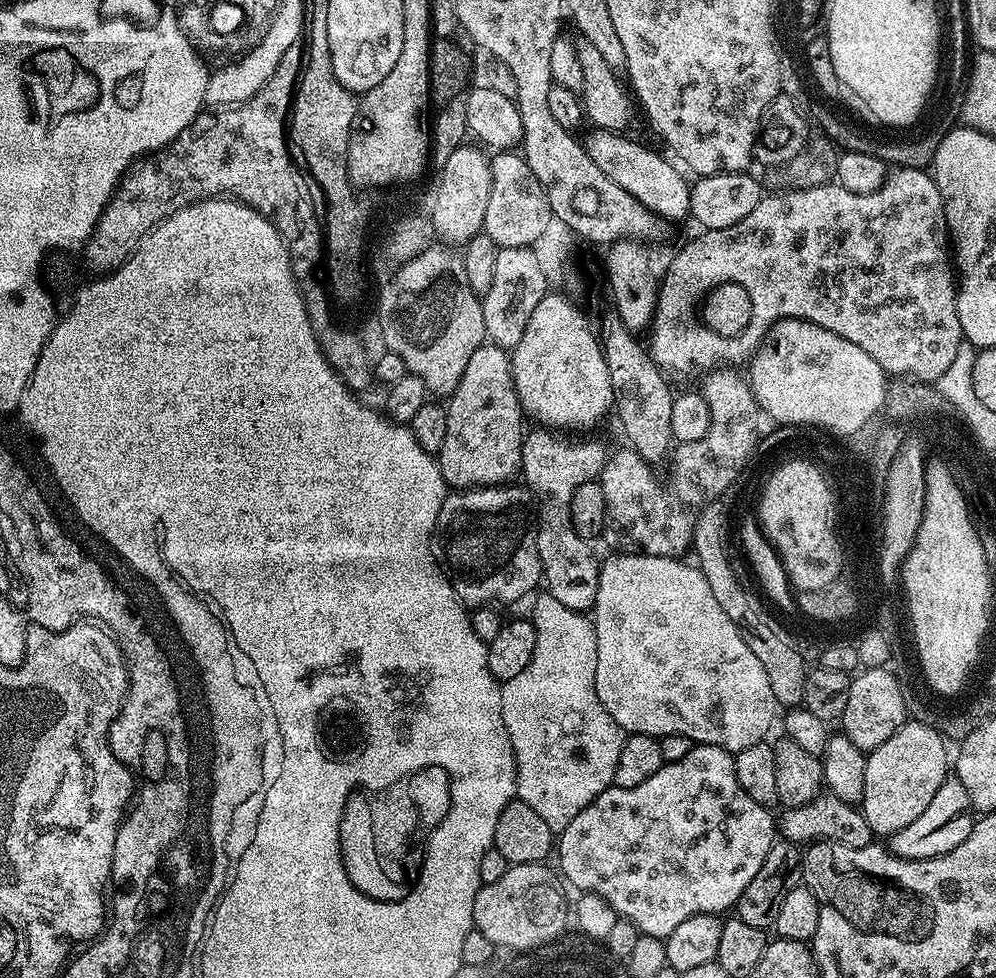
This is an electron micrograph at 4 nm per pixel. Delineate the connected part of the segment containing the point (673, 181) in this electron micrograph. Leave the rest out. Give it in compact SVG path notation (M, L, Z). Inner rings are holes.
M596 130L591 134L593 136L586 140L588 153L590 158L594 158L596 165L604 171L606 178L618 182L618 186L622 186L626 194L630 194L661 221L680 220L683 216L689 215L692 189L689 181L684 181L685 173L667 155L664 157L656 152L647 152L646 149L639 148L628 140L620 140L624 138L614 132Z

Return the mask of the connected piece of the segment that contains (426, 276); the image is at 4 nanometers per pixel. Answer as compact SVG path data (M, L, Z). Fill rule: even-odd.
M455 247L432 248L432 252L424 252L424 256L420 256L420 260L416 260L416 264L408 264L408 268L404 268L404 272L400 272L400 280L396 280L396 284L392 284L392 288L384 288L384 327L378 330L378 336L384 339L383 347L389 352L398 354L398 358L402 358L402 362L406 362L409 373L413 376L420 376L424 385L428 387L429 393L436 395L437 392L441 396L440 398L447 397L456 389L458 382L462 378L462 370L466 370L474 350L478 350L484 345L487 334L481 297L470 286L470 282L466 278L463 255L457 249L455 252Z

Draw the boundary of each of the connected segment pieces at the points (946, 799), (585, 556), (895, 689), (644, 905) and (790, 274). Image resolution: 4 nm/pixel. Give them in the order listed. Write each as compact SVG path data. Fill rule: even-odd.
M955 774L949 775L948 779L942 782L938 794L934 794L934 802L910 822L910 826L905 826L903 830L898 830L894 835L887 837L886 844L894 855L900 856L904 860L925 860L946 854L954 850L954 846L962 846L970 834L974 823L974 809L972 799Z
M536 426L533 432L531 429L522 442L520 472L536 501L538 558L543 583L548 583L547 595L570 610L587 613L596 606L601 561L592 553L593 545L572 528L572 503L578 486L599 477L610 452L596 440L571 440L568 436L547 426Z
M887 667L864 668L852 676L850 698L846 698L846 710L842 717L842 735L850 738L850 742L866 754L882 746L882 742L886 742L886 738L890 738L890 734L897 732L906 722L908 704L902 696L901 681L901 677L888 672Z
M698 744L693 746L690 754L686 754L686 758L680 758L678 762L664 763L658 770L658 774L646 778L646 782L642 782L642 786L607 788L602 794L598 794L598 798L594 798L594 802L590 802L590 806L586 806L582 810L582 814L578 814L578 818L574 818L574 822L570 822L570 826L566 826L559 833L559 875L569 885L572 883L577 888L577 893L591 894L603 899L621 921L631 924L641 936L667 938L687 919L695 916L715 916L724 914L727 908L728 911L735 909L742 890L746 890L750 878L754 878L754 874L758 874L763 860L766 859L766 854L770 854L770 846L778 838L778 824L775 819L772 821L773 813L758 802L754 802L754 798L750 798L750 794L746 794L746 790L742 790L742 786L738 782L738 774L734 770L735 761L735 755L727 752L725 748Z
M896 168L889 171L888 178L880 188L870 194L850 194L840 184L829 182L827 184L815 185L812 188L790 187L789 192L776 192L773 196L761 195L758 206L742 218L734 226L725 228L726 246L728 250L748 250L756 252L756 266L772 268L771 286L788 286L786 298L790 302L796 302L798 318L808 320L811 324L817 324L819 328L830 330L846 342L854 342L882 366L884 372L890 374L910 374L916 381L935 382L940 375L946 373L953 362L960 343L965 341L962 322L958 322L958 306L956 305L956 289L958 287L958 276L954 271L954 260L950 255L950 237L948 234L948 223L944 213L944 199L938 190L935 179L927 171L919 168Z

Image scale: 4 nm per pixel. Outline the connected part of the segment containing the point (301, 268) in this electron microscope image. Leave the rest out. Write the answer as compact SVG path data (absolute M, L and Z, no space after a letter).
M295 44L286 50L282 62L278 62L274 78L270 78L254 98L227 109L217 115L220 116L217 120L197 118L177 140L155 153L154 158L148 158L147 167L128 181L119 200L108 210L89 255L99 263L116 264L136 242L137 236L164 213L172 212L193 197L225 188L235 199L261 212L280 231L300 282L300 291L304 293L312 329L320 337L324 357L353 393L364 394L360 392L374 384L374 360L371 355L368 357L367 346L350 329L336 324L332 317L333 302L321 277L320 280L316 277L316 267L319 269L322 264L322 224L311 204L308 180L302 174L300 177L289 149L286 125L280 120L290 118L282 116L282 112L290 112L301 71L302 48Z

